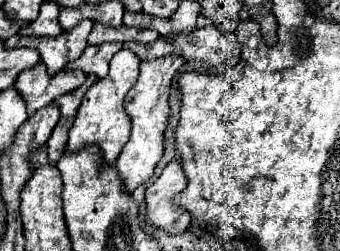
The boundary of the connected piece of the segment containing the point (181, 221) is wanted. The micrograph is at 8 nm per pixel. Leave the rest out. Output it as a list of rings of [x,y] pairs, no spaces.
[[[173,157],[173,161],[163,169],[157,181],[147,187],[145,201],[147,201],[147,219],[165,231],[183,233],[191,225],[189,213],[177,207],[175,197],[187,185],[185,171],[181,167],[181,159]]]

